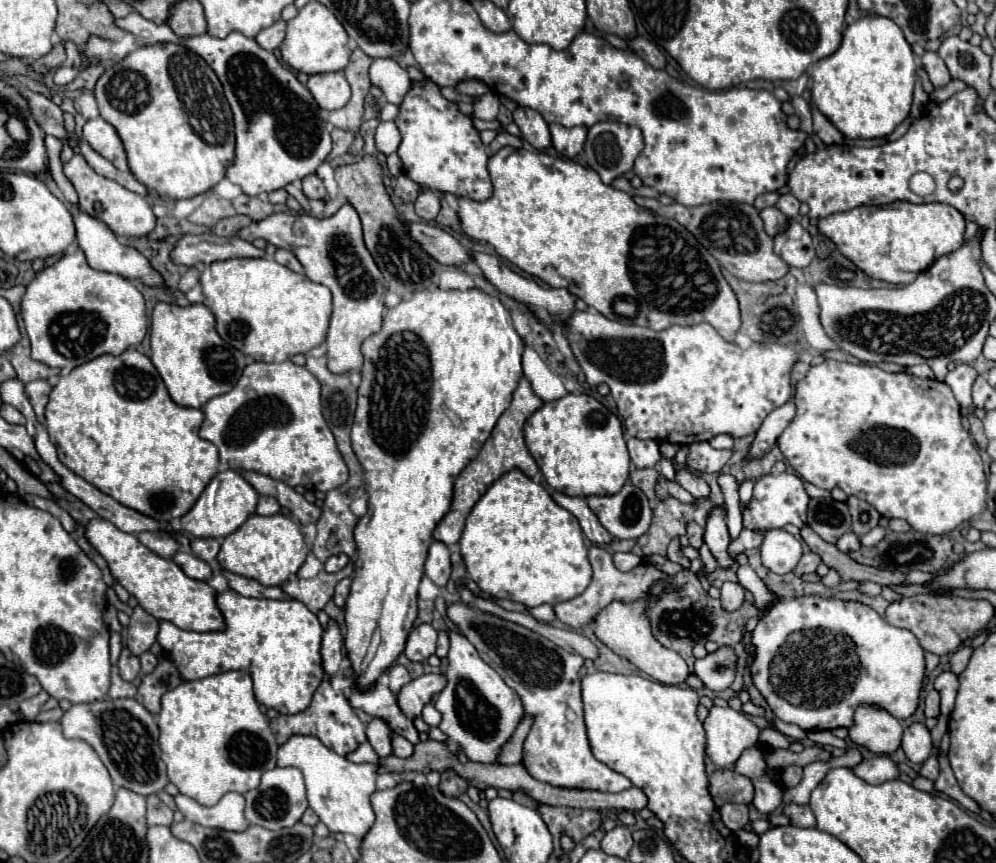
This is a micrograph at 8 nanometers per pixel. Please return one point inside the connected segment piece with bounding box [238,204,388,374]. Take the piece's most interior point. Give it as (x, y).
(332, 251)

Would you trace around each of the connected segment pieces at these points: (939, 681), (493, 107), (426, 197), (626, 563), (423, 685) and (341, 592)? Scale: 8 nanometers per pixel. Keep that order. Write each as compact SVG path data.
M942 672L936 678L934 688L940 692L940 714L948 716L954 708L954 698L956 698L956 690L958 690L958 676L952 672Z
M489 91L484 96L474 98L474 116L485 121L496 119L499 113L500 100L495 92Z
M422 190L414 202L414 208L422 220L434 220L440 210L440 198L432 190Z
M616 552L614 554L614 566L618 568L618 570L622 570L622 572L628 572L628 570L632 570L632 568L636 568L638 564L642 562L642 558L638 558L636 554L632 554L632 552Z
M424 674L412 682L408 682L400 694L398 702L404 714L408 714L410 720L420 716L420 710L446 686L444 674Z
M344 578L344 580L338 582L336 592L334 592L334 602L336 602L338 608L344 608L346 598L348 598L348 592L350 592L350 578Z

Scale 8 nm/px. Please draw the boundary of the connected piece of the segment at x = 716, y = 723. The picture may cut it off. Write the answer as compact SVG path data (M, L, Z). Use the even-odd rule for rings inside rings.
M712 706L706 720L706 756L716 768L732 768L736 758L758 742L758 728L742 714L732 708Z

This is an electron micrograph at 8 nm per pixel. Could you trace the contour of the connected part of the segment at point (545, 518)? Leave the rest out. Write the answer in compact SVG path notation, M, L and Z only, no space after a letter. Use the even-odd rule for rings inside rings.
M522 470L506 472L486 490L486 494L476 502L470 516L466 518L466 528L458 544L468 578L494 598L508 598L524 606L554 606L582 594L592 580L592 566L588 562L584 534L576 516L558 506L548 490L528 478Z

